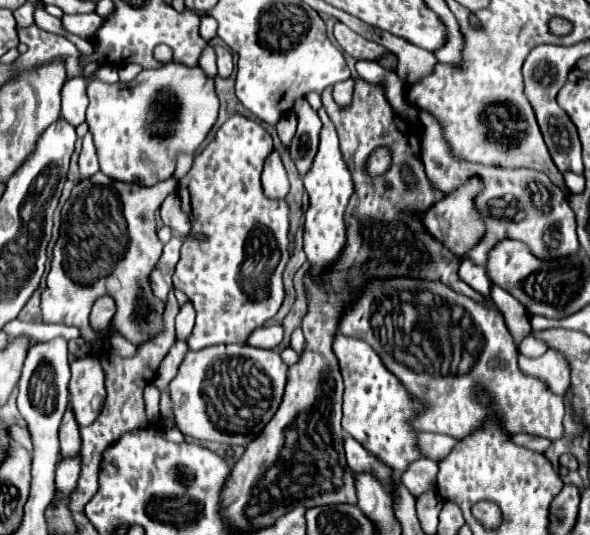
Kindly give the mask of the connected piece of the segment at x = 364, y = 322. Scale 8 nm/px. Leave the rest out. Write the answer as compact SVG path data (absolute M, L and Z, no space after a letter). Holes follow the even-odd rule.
M385 279L369 283L369 289L361 295L361 301L341 317L341 333L353 339L361 339L369 343L383 365L397 375L397 379L409 391L409 397L421 401L421 411L413 417L413 427L417 431L445 433L451 437L465 437L473 433L485 419L485 409L473 397L473 387L483 385L497 403L497 413L501 415L507 431L515 433L531 433L545 437L549 441L563 437L563 397L553 395L545 383L535 377L527 377L517 367L517 345L505 327L503 315L493 305L479 305L473 299L455 293L445 285L437 285L431 281L413 281L413 279ZM431 293L433 299L425 301L423 295Z

